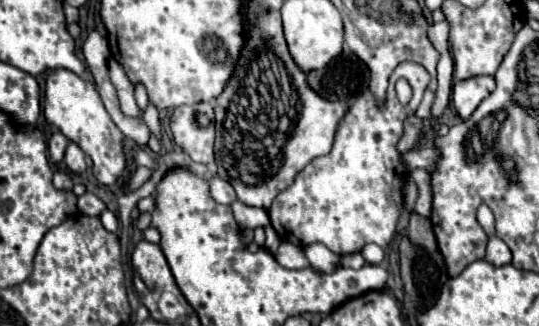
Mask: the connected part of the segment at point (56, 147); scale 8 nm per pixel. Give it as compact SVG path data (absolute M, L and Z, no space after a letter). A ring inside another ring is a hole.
M60 131L50 137L50 141L48 141L48 151L50 151L50 159L52 159L54 163L60 163L60 161L62 161L64 151L66 151L66 145L68 145L68 139L66 139Z

